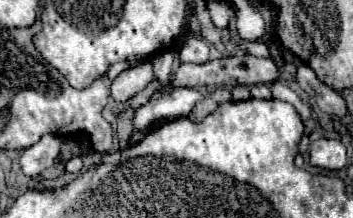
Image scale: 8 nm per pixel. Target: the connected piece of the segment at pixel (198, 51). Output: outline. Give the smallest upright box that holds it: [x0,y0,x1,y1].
[180,33,208,65]

